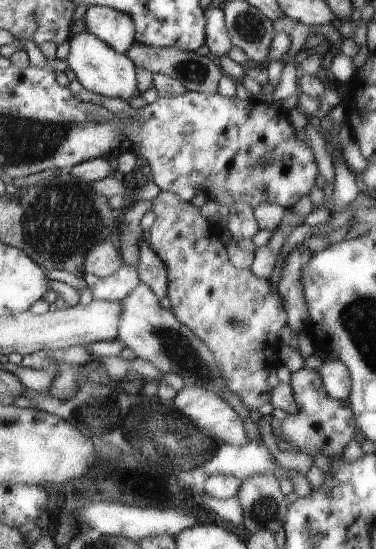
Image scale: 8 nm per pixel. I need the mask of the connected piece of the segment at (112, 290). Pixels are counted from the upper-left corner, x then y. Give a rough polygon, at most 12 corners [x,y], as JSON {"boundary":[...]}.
{"boundary":[[137,266],[83,276],[93,299],[120,302],[141,284]]}

